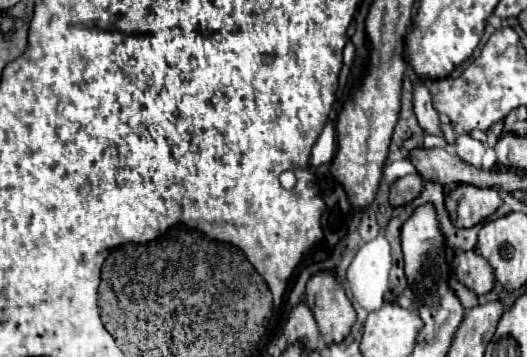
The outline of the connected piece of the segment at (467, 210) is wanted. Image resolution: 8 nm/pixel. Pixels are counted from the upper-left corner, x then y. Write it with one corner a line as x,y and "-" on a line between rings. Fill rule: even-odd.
469,184
462,186
464,186
464,194
458,200
454,226
472,228
480,222
486,222
488,216
500,208
502,200
495,188
479,188

